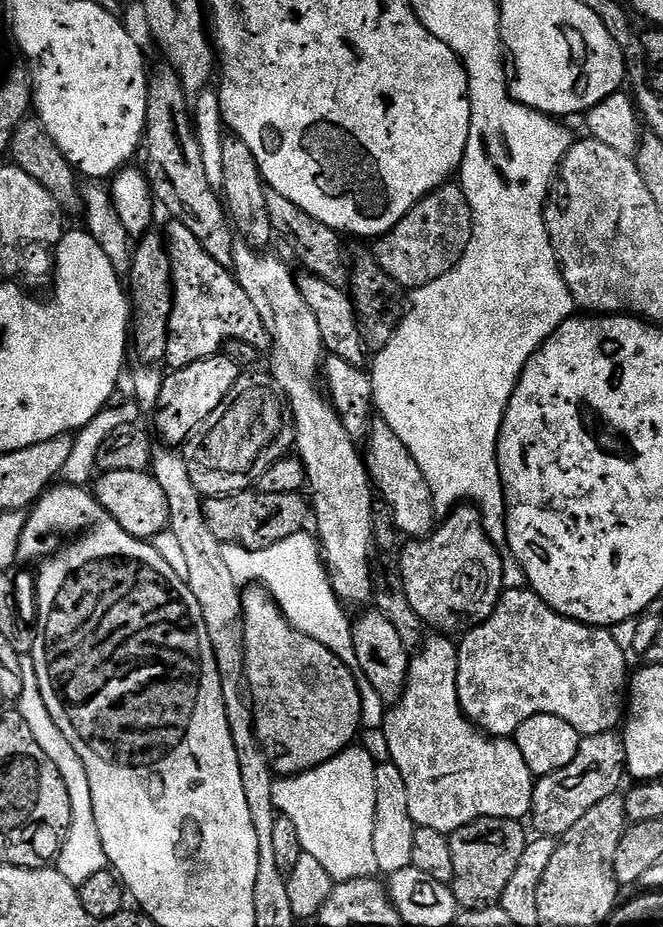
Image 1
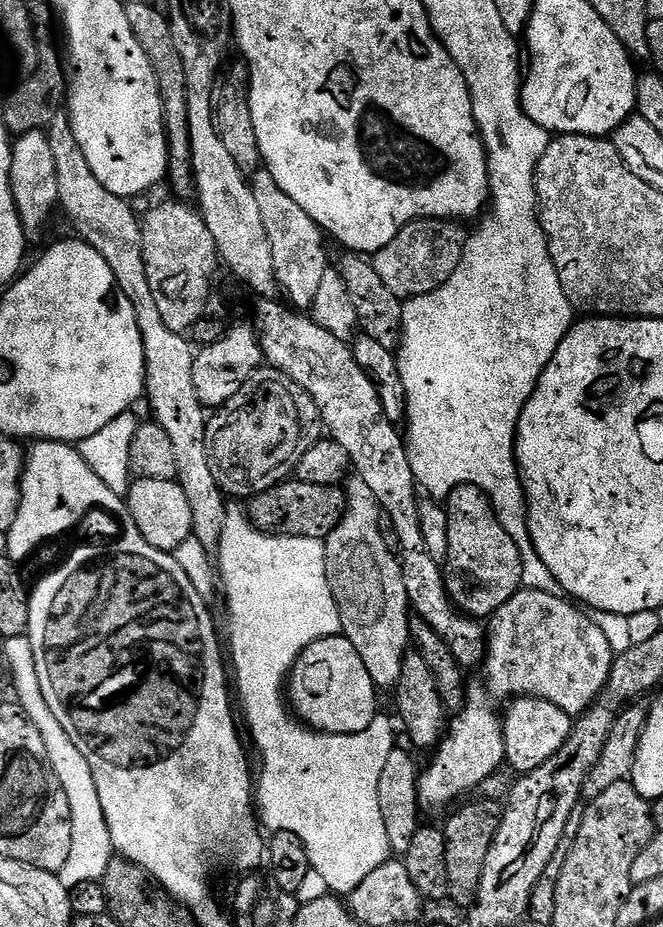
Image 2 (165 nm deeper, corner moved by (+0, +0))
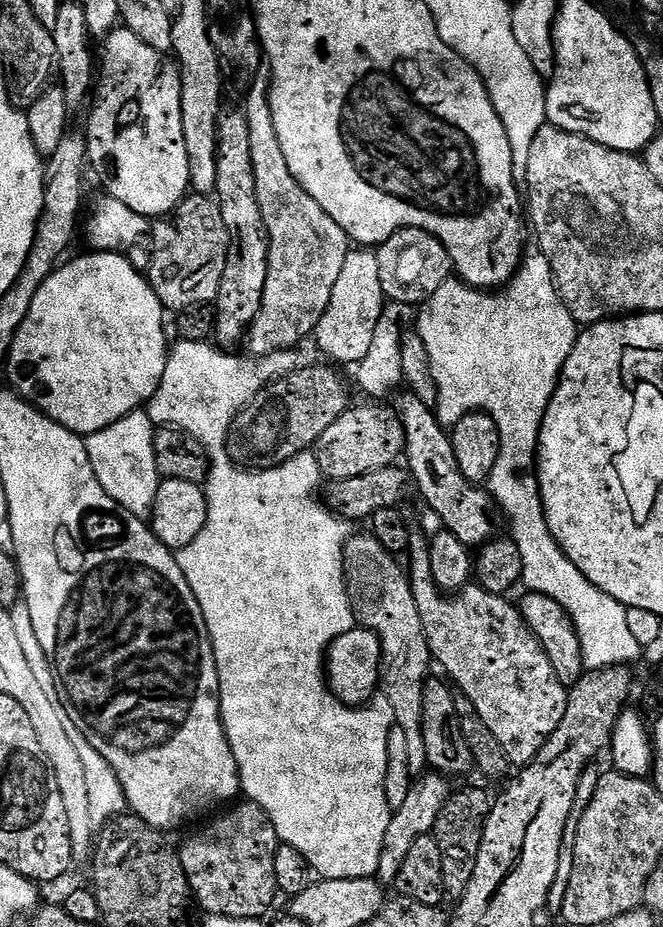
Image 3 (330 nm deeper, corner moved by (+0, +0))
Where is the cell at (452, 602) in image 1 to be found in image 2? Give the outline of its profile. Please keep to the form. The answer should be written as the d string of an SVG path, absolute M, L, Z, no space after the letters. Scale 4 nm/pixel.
M464 484L462 487L456 487L444 500L445 512L447 514L447 533L449 535L449 545L447 547L447 558L443 563L442 571L444 574L444 584L447 586L447 592L452 599L453 604L463 614L472 617L472 619L486 620L489 619L493 613L500 609L514 596L516 592L521 591L523 584L522 578L522 560L521 554L518 551L518 546L515 545L514 540L510 537L510 534L506 533L498 522L491 510L491 504L488 501L488 497L484 492L478 490L477 487Z

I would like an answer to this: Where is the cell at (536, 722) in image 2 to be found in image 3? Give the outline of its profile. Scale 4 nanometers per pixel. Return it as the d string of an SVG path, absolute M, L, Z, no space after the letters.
M413 535L406 571L433 661L439 667L441 664L443 675L474 702L478 718L498 738L510 764L529 764L550 734L558 730L558 722L566 714L569 689L558 678L540 639L526 626L519 607L511 604L507 595L488 593L476 582L455 595L440 591L432 580L429 541L423 538Z

